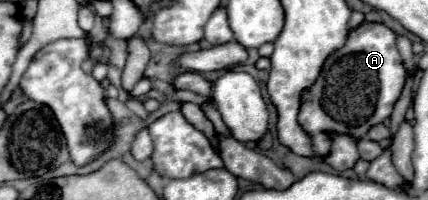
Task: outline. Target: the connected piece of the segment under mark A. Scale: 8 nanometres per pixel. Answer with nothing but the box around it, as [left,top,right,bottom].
[298,23,406,161]

